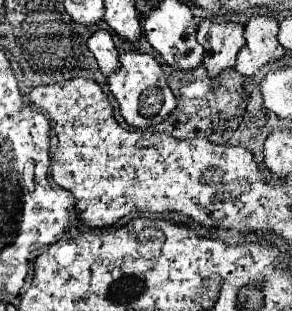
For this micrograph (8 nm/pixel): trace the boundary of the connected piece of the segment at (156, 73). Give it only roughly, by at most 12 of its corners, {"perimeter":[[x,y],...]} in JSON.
{"perimeter":[[118,49],[110,95],[132,127],[154,129],[176,107],[150,53]]}

